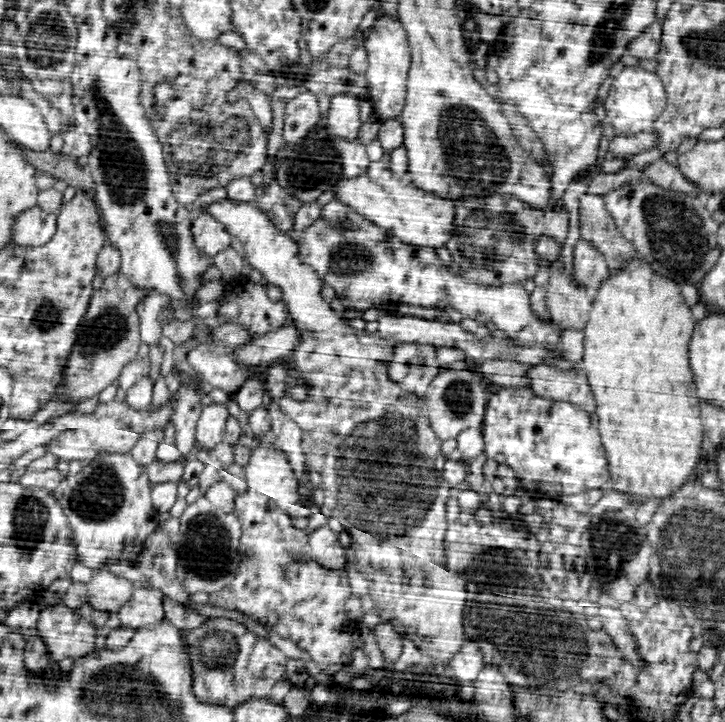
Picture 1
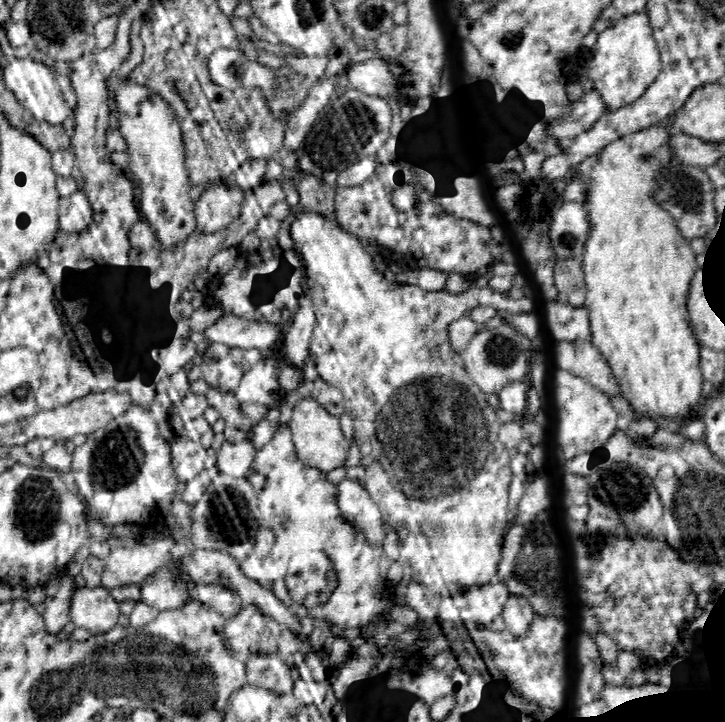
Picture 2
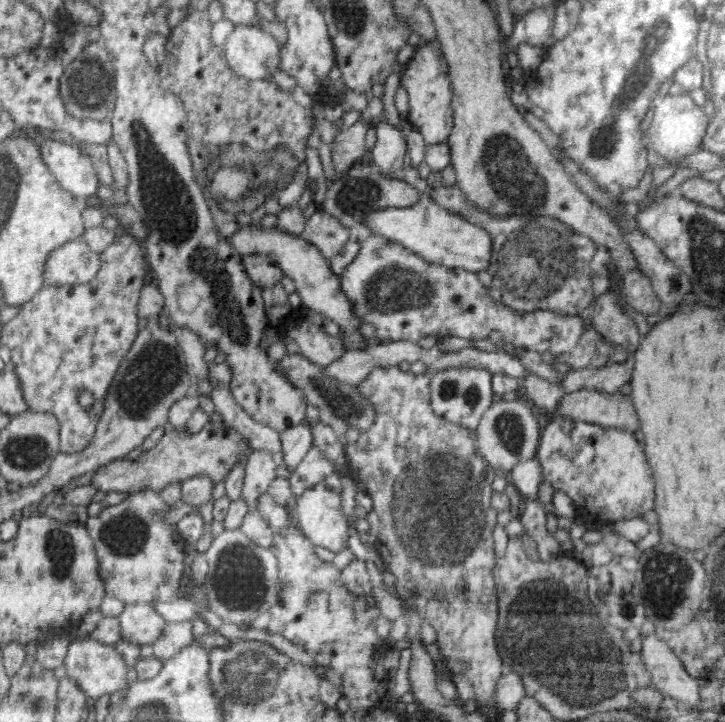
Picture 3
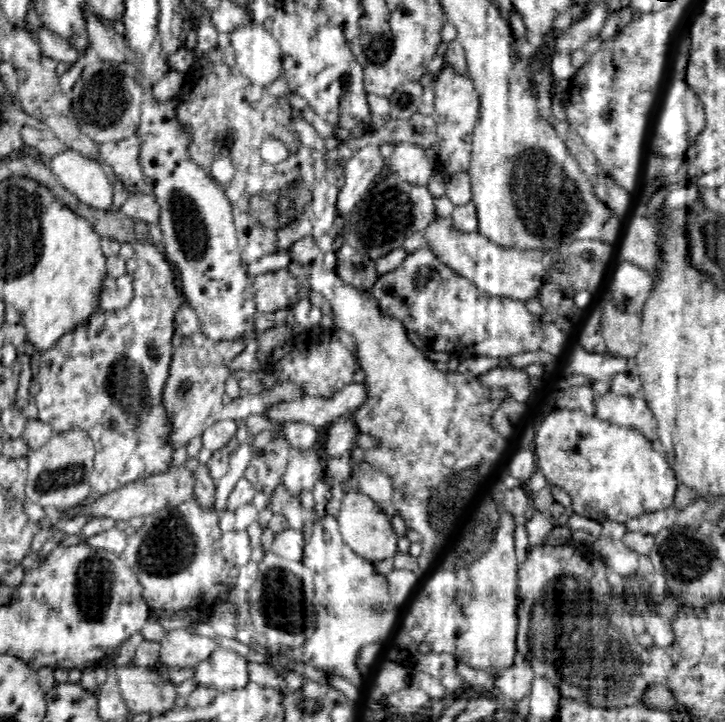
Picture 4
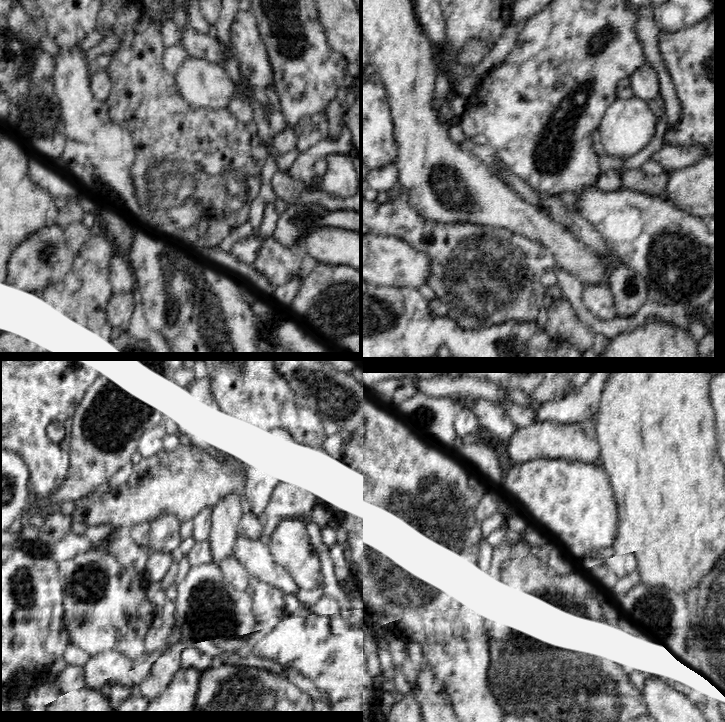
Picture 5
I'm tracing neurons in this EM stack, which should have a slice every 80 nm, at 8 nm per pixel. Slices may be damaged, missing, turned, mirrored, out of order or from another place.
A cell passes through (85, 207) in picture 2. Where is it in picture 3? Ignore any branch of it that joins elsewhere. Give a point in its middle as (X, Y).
(73, 264)

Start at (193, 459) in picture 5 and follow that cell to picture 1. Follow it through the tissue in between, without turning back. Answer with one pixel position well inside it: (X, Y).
(97, 436)

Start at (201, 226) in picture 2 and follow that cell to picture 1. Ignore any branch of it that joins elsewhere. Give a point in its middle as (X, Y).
(211, 237)

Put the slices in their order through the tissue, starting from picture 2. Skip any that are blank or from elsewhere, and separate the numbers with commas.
2, 4, 1, 3, 5

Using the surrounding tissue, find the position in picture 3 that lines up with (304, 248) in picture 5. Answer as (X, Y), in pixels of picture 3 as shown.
(354, 222)

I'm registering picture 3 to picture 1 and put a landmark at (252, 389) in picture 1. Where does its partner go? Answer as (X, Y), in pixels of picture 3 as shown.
(303, 423)

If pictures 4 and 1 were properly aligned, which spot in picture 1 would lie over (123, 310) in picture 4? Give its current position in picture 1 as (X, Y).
(52, 246)

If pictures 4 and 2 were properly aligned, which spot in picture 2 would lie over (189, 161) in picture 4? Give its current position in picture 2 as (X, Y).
(145, 79)

